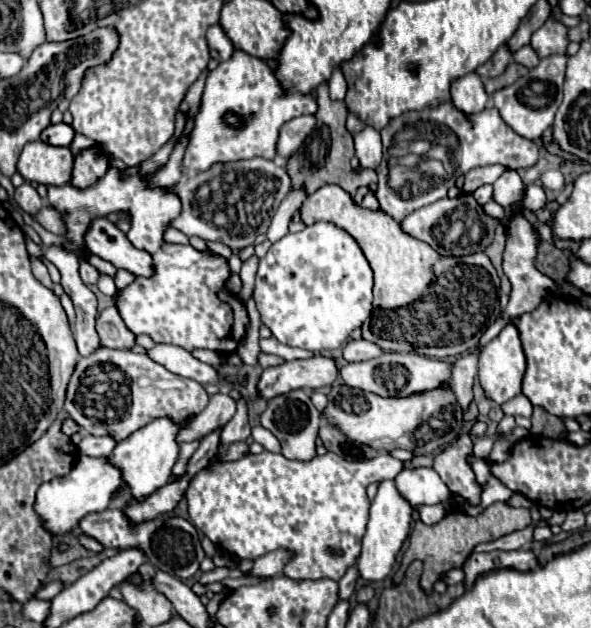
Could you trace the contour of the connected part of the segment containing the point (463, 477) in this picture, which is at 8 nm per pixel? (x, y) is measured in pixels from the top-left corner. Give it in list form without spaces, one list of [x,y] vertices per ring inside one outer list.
[[[461,435],[455,443],[441,449],[433,457],[433,469],[447,483],[451,493],[457,493],[467,499],[467,503],[479,503],[479,485],[471,467],[467,465],[467,455],[471,455],[471,439],[469,435]]]

